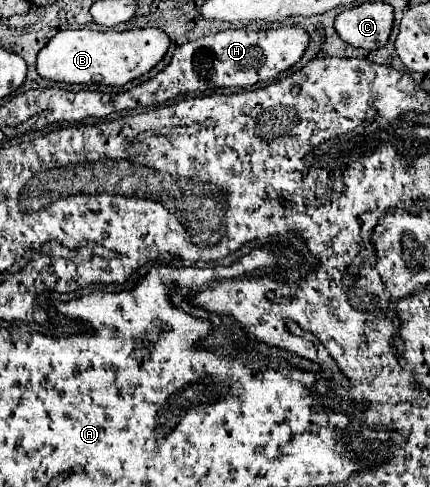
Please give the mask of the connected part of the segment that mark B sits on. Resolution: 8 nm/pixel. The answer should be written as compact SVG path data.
M158 28L134 30L66 30L58 32L36 56L36 70L44 80L66 84L124 86L154 68L168 50L168 36Z

